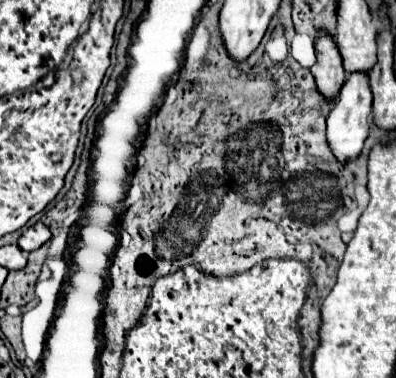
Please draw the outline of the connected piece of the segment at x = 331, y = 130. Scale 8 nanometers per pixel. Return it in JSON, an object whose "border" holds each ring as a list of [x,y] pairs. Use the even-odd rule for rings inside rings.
{"border":[[[347,74],[347,80],[343,84],[343,92],[339,92],[339,100],[335,102],[335,108],[327,116],[327,144],[333,152],[333,156],[347,164],[355,158],[359,158],[363,150],[363,142],[369,134],[369,114],[371,114],[371,90],[369,80],[363,74]]]}

